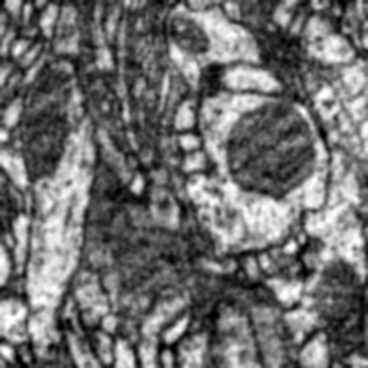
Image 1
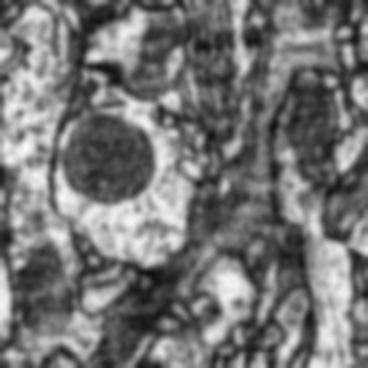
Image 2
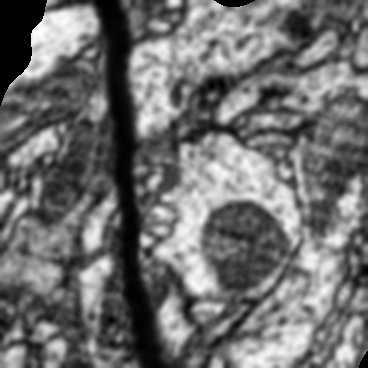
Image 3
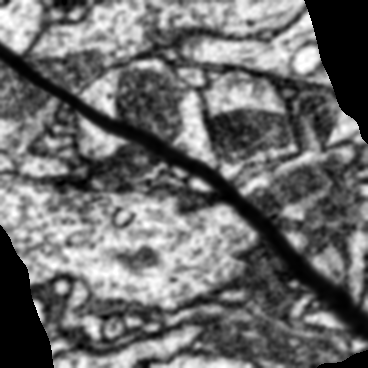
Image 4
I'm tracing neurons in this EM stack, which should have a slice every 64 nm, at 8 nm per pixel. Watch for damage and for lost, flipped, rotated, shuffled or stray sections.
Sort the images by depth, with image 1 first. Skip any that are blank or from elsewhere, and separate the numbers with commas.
1, 2, 3, 4

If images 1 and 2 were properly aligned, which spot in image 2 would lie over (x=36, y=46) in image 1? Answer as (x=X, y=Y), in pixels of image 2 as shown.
(x=319, y=39)

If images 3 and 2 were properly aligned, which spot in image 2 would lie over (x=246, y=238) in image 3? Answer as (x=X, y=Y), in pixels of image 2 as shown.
(x=111, y=166)

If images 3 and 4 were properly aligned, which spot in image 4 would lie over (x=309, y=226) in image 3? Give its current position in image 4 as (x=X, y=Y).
(x=90, y=66)

